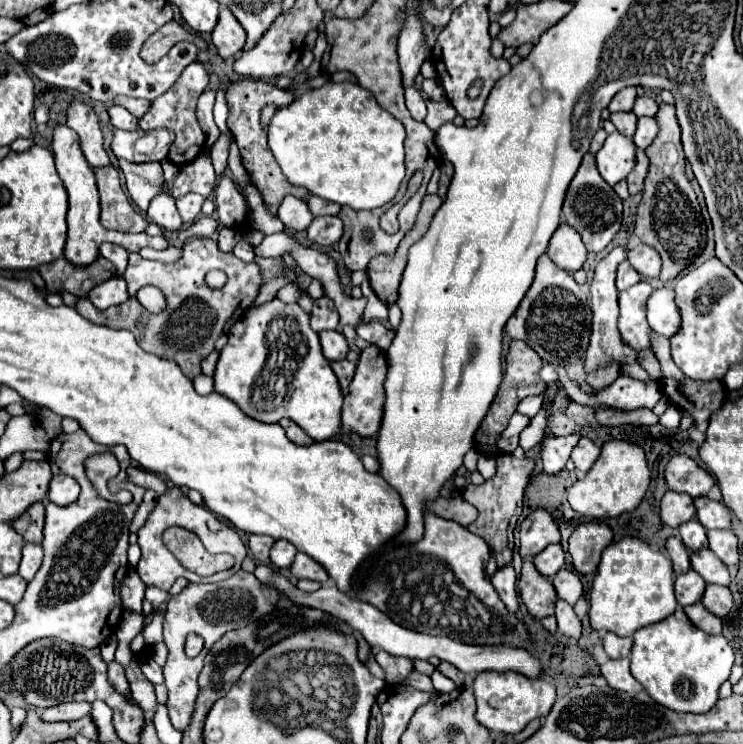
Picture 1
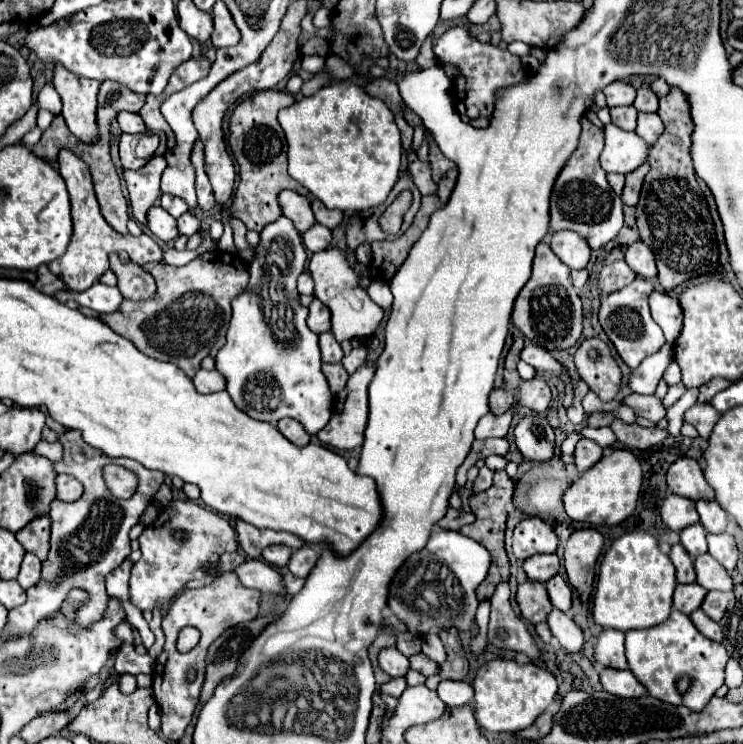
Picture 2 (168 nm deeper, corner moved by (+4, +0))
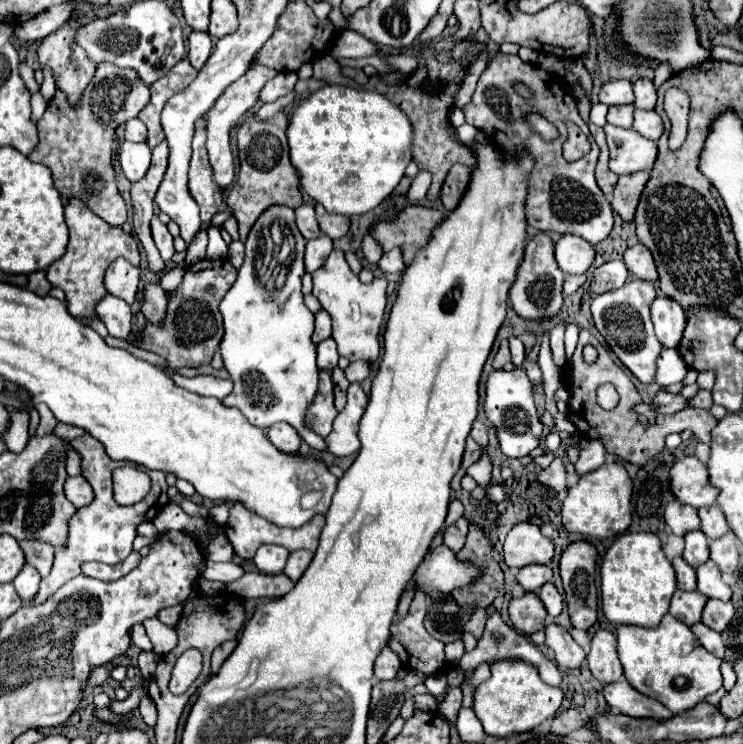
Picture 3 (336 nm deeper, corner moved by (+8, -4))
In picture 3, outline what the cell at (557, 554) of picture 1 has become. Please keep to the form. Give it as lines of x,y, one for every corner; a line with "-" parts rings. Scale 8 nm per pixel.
528,565
518,571
518,583
524,587
524,591
536,593
550,579
552,579
552,569
548,565

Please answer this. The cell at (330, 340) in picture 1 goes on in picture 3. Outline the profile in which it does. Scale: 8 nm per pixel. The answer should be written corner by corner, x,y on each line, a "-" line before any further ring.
324,339
324,341
318,345
318,367
332,371
332,369
338,365
338,359
340,359
340,355
338,355
338,351
336,351
334,339

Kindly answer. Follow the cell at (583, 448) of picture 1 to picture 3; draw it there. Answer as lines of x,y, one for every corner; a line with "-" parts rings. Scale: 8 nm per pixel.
582,439
580,441
580,457
576,461
578,475
590,473
604,465
606,461
606,447
598,439

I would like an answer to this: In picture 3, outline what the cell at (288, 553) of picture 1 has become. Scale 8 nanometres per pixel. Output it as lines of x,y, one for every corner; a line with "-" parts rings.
262,545
254,555
254,565
266,575
276,575
284,571
288,555
288,549
280,545

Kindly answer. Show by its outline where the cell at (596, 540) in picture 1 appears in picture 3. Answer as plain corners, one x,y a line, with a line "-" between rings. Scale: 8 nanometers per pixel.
588,541
570,543
560,559
560,577
564,585
570,623
574,629
588,631
598,621
598,591
596,591
596,547

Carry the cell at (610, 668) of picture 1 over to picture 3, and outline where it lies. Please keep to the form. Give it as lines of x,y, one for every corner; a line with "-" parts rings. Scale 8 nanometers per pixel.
616,681
604,687
604,697
612,711
624,713
628,717
652,717
652,719
668,719
674,717
660,701
652,697
644,697
636,689
628,685
628,681

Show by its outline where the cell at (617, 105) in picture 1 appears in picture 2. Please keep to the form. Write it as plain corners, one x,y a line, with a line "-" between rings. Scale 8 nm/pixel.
614,81
604,89
608,107
620,107
620,105
632,105
636,99
636,89
626,81

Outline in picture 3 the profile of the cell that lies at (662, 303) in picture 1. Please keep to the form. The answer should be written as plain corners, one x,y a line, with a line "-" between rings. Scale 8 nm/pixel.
656,297
652,303
652,323
656,329
656,337
664,347
678,347
680,337
686,327
684,309
668,297

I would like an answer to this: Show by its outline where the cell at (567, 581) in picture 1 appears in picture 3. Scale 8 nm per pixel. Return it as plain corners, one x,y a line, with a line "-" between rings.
546,583
538,591
538,597
542,599
542,603
544,603
544,607
546,607
550,617
558,617
560,615
562,607
564,607
564,599
562,599
562,595
556,591
556,587
552,583

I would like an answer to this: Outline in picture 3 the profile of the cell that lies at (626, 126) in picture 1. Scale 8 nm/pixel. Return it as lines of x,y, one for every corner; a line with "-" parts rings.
618,105
608,109
608,123
618,125
618,127
632,127
632,113
634,105

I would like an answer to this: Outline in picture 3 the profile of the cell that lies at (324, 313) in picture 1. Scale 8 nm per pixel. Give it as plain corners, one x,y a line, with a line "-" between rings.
322,309
316,313
316,329
314,329
314,335
312,335
312,341
318,345
320,341
328,339
332,335
332,319
330,315

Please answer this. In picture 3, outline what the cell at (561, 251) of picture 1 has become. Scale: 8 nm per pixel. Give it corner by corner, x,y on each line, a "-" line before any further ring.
562,235
556,241
556,261
564,273
586,273
594,261
594,247
576,235

